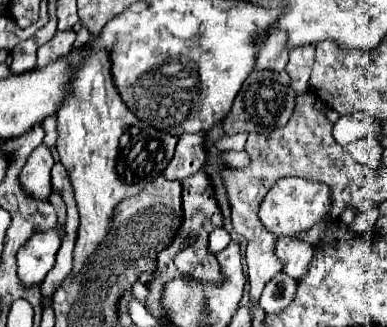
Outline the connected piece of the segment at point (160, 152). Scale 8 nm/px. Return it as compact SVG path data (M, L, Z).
M106 52L86 58L86 64L82 64L76 74L74 92L58 110L56 120L56 150L68 172L80 214L82 230L76 236L74 262L70 270L70 274L78 274L80 268L84 268L86 258L92 256L94 248L98 248L106 232L110 232L110 220L114 218L116 206L122 200L142 192L158 174L166 170L172 160L172 140L176 140L176 136L164 132L156 134L156 128L150 128L126 108L112 82Z

